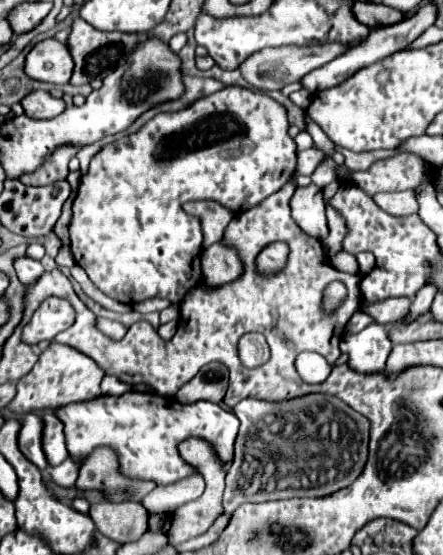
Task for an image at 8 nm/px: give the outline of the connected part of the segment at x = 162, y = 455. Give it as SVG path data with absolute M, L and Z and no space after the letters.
M127 392L121 396L97 396L69 406L55 408L55 416L65 426L67 450L71 458L83 466L85 458L97 446L109 446L117 452L121 474L133 480L153 480L157 486L173 484L197 474L197 468L185 462L179 454L179 444L187 438L201 438L213 444L217 458L223 464L233 460L233 444L239 430L239 418L227 408L201 400L181 404L175 398L161 398L159 394Z

